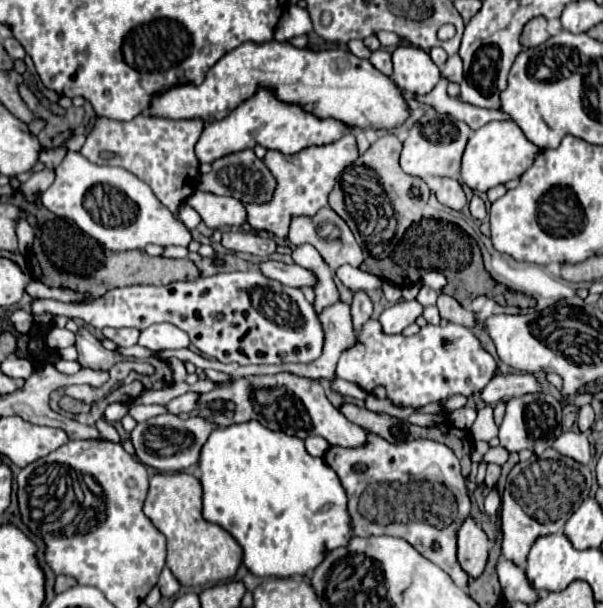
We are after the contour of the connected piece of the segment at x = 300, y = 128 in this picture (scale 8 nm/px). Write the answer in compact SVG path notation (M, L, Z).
M260 89L252 99L244 101L240 107L236 107L226 119L208 123L194 145L194 153L200 163L212 163L214 159L220 159L224 155L252 149L256 143L264 145L266 149L278 149L286 155L294 155L304 147L310 145L326 145L342 137L342 133L348 127L334 119L318 119L306 111L302 111L298 105L288 105L278 99L274 99L272 91Z

